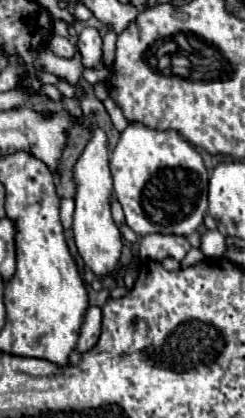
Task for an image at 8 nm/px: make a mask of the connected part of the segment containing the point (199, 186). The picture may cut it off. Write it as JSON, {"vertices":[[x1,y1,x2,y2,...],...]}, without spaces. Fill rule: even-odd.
{"vertices":[[131,122,111,152,113,190,123,206,127,226,137,234,181,234,199,230,207,214,209,174,201,154,175,130,153,130]]}

